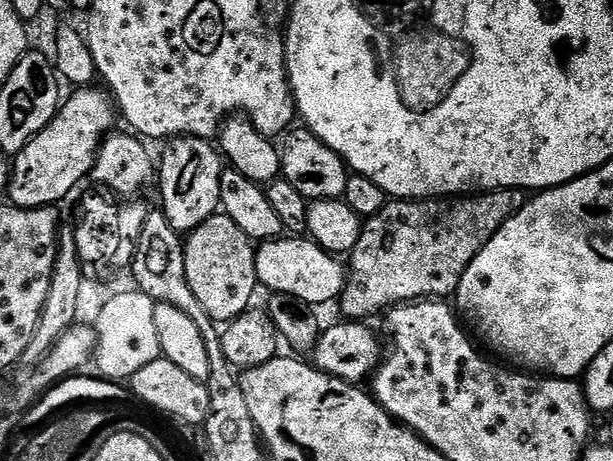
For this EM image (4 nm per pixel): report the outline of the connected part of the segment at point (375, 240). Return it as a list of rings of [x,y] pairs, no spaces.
[[[499,188],[497,192],[488,192],[485,194],[470,194],[465,198],[431,198],[429,200],[400,200],[391,199],[378,213],[369,217],[362,225],[362,233],[356,242],[354,251],[348,256],[348,279],[346,288],[342,291],[340,297],[340,305],[342,304],[342,312],[347,321],[350,322],[366,322],[379,312],[385,313],[391,308],[397,308],[400,304],[409,304],[411,302],[421,302],[424,300],[433,300],[435,298],[450,298],[455,295],[462,281],[462,276],[468,270],[468,266],[472,262],[472,258],[476,258],[476,254],[480,254],[482,247],[488,243],[496,234],[496,230],[500,230],[500,226],[504,226],[504,222],[508,222],[508,218],[515,216],[521,208],[525,208],[528,203],[528,196],[525,191],[517,188]]]

